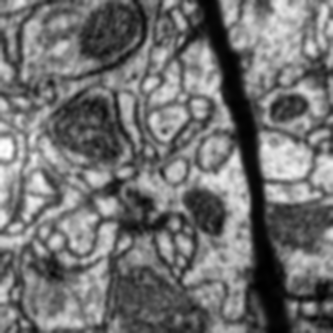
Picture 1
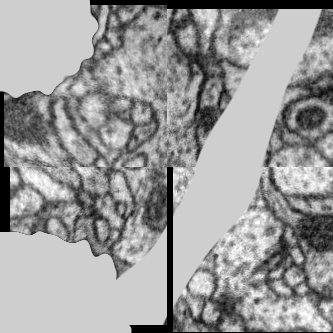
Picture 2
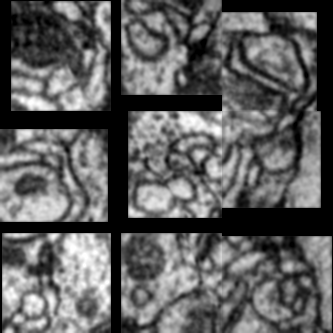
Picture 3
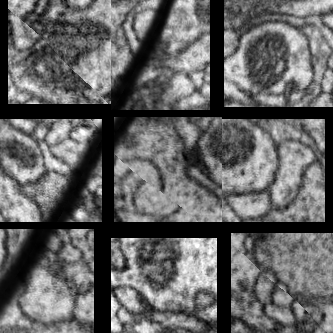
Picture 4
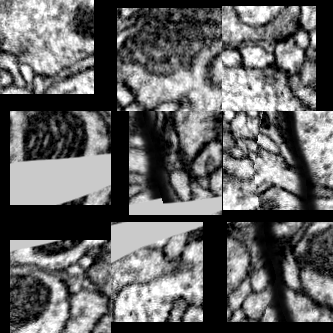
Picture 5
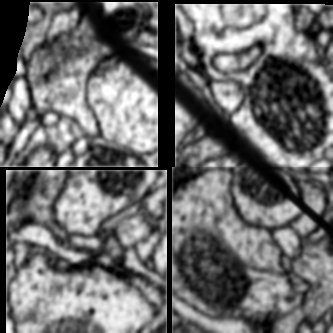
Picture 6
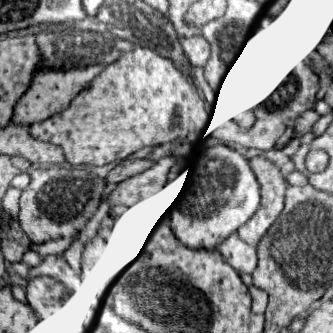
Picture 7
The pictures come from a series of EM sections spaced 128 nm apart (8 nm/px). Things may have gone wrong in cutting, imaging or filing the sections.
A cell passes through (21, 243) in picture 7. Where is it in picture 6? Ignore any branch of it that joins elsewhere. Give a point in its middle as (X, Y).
(49, 181)

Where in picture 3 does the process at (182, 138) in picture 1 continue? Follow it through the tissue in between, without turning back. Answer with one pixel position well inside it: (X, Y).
(176, 161)

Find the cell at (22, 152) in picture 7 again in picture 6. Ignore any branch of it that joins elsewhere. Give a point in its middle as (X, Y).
(58, 77)

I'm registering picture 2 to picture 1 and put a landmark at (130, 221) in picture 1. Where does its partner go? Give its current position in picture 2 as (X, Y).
(85, 211)

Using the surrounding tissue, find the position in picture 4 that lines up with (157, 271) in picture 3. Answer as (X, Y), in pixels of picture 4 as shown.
(145, 264)

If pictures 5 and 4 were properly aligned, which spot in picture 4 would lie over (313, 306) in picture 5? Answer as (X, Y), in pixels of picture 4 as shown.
(207, 197)

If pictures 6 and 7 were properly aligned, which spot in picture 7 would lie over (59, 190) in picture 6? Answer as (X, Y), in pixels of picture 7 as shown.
(7, 211)

